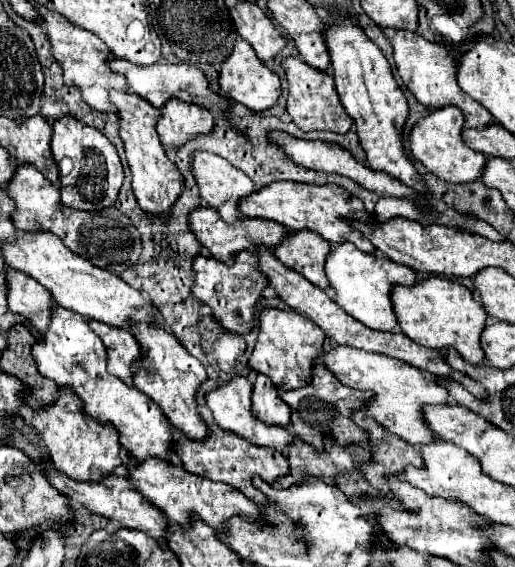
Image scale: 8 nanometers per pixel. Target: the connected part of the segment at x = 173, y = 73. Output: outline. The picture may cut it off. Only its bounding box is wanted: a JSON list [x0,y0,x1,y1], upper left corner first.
[108,60,228,116]

